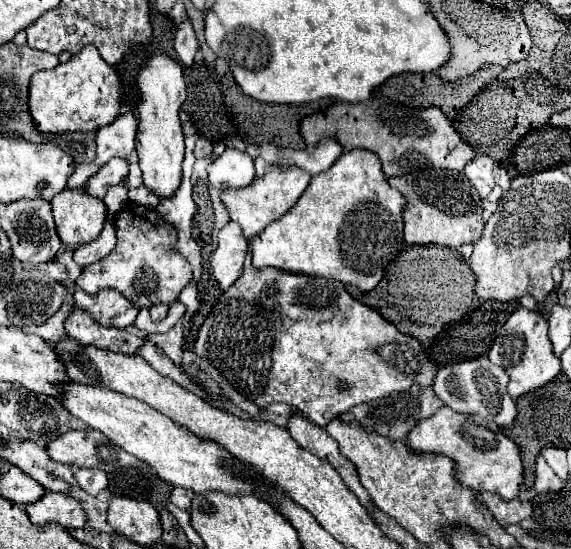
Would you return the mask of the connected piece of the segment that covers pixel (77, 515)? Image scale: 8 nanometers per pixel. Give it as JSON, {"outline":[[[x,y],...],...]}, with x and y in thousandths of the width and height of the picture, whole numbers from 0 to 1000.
{"outline":[[[81,896],[60,918],[46,922],[46,933],[56,954],[84,954],[98,951],[112,962],[151,962],[151,940],[140,911],[112,900],[112,896]]]}

